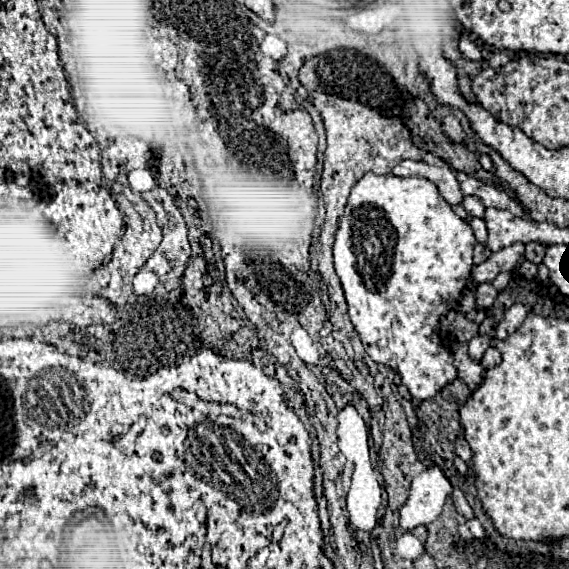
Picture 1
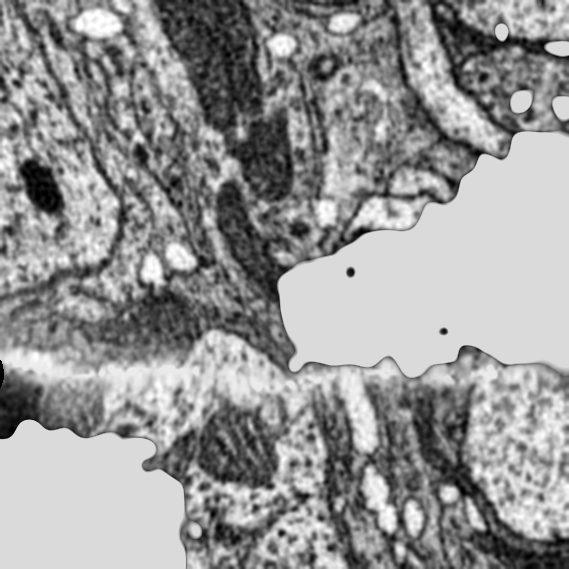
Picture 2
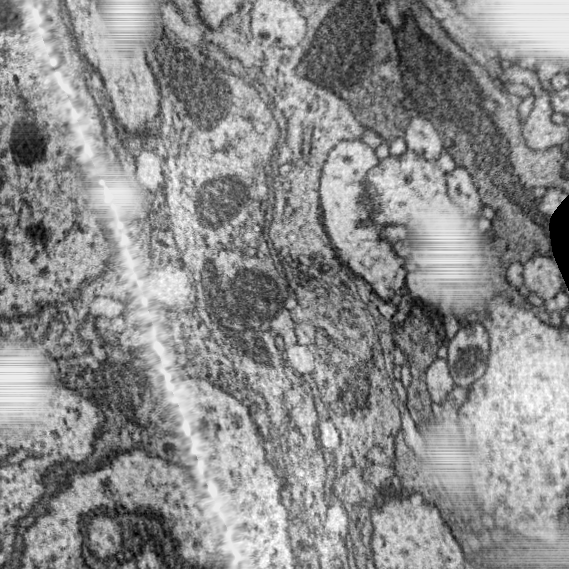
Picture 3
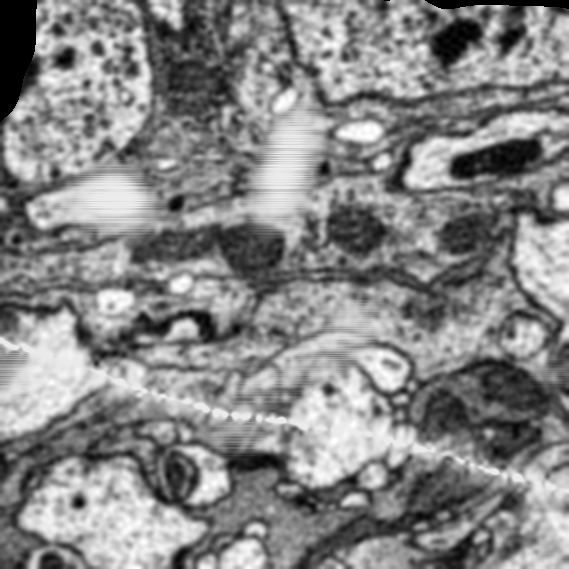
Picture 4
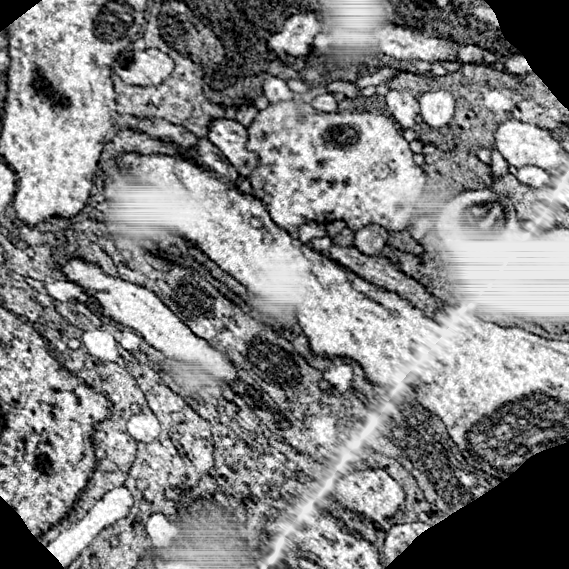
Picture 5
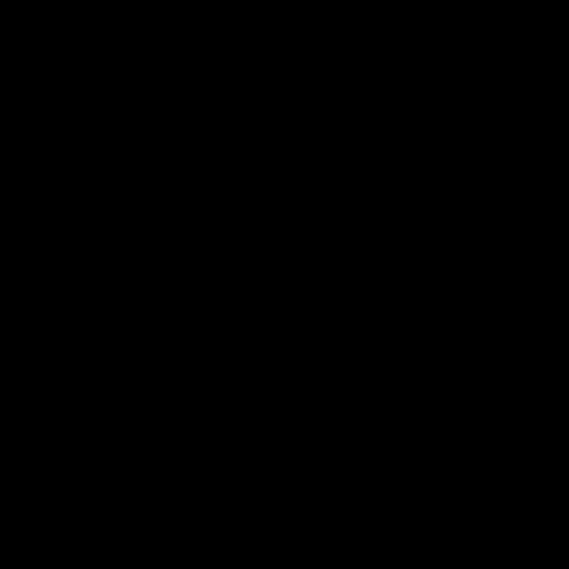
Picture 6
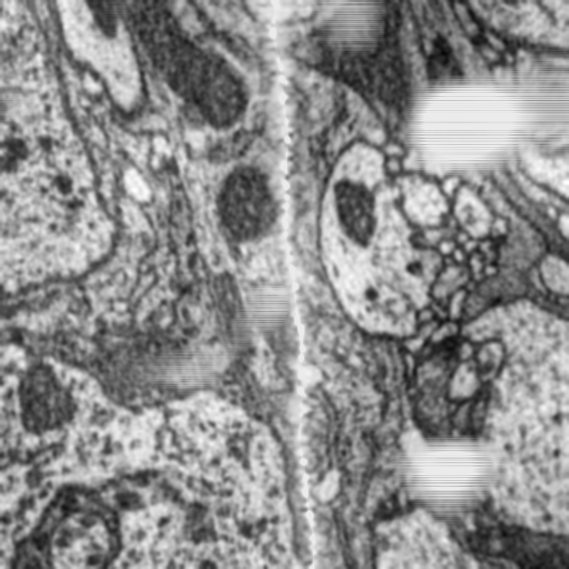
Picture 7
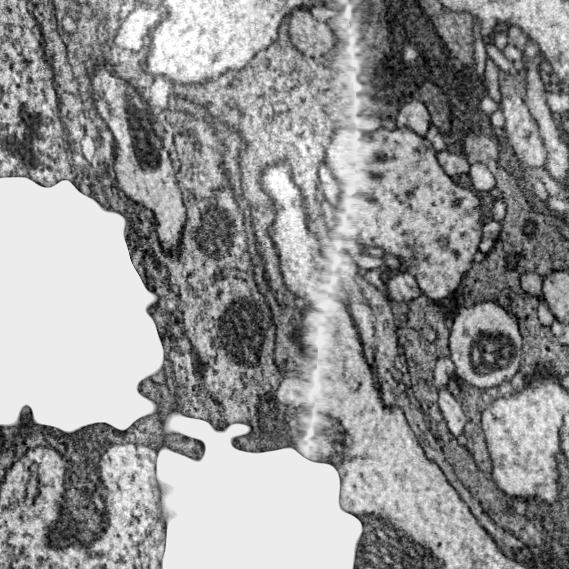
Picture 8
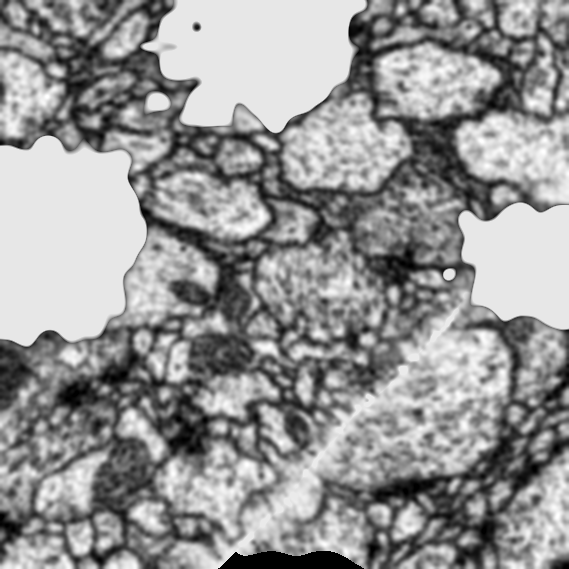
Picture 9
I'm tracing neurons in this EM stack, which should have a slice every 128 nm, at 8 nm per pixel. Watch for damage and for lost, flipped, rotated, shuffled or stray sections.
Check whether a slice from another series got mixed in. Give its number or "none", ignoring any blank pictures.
9

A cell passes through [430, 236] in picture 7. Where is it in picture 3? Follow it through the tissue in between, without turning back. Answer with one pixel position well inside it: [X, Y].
[397, 234]

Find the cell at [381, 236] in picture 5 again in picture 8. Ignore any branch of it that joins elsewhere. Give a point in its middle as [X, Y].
[404, 287]

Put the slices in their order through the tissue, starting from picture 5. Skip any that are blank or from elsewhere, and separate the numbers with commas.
5, 8, 4, 3, 7, 1, 2

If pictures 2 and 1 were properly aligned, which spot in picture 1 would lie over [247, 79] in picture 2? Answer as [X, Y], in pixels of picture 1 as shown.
[255, 81]

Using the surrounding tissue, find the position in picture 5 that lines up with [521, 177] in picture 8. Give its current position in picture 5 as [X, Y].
[405, 70]

